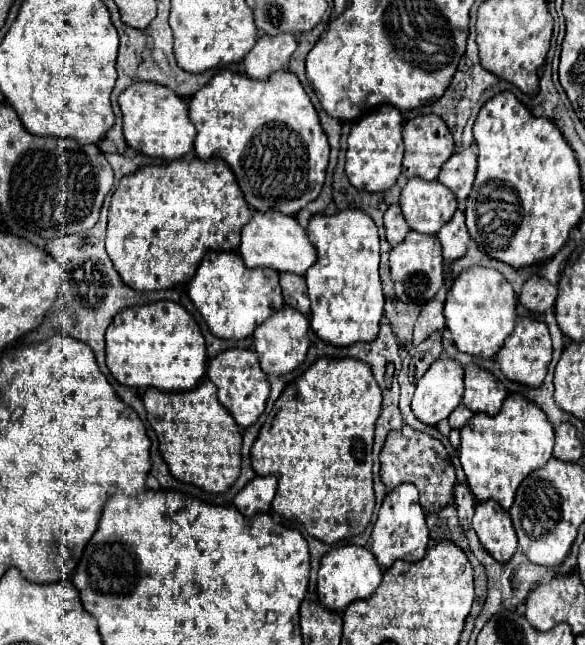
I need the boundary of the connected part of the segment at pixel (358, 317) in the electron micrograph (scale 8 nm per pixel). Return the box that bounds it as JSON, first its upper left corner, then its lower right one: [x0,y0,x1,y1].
[305,210,383,346]

